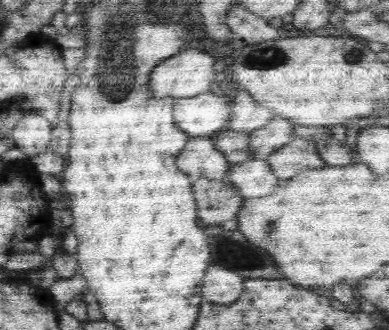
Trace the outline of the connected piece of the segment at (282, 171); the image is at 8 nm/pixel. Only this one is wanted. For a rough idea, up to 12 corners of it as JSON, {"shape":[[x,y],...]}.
{"shape":[[297,137],[266,157],[282,182],[325,166],[316,143]]}

